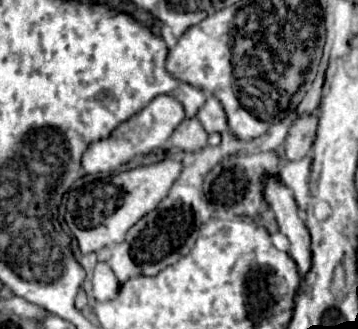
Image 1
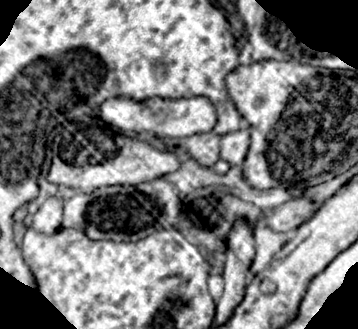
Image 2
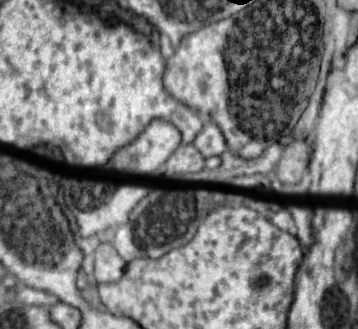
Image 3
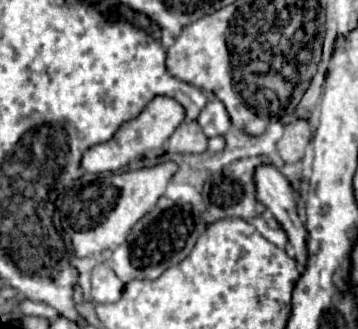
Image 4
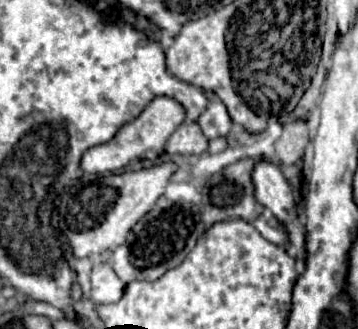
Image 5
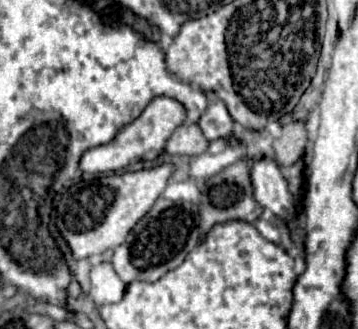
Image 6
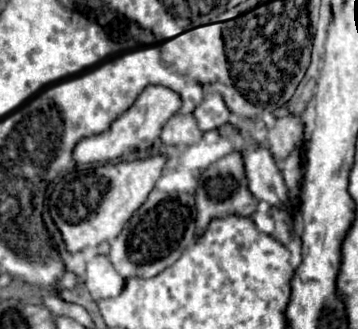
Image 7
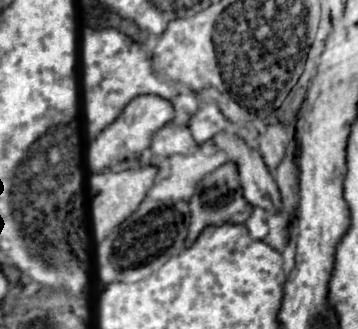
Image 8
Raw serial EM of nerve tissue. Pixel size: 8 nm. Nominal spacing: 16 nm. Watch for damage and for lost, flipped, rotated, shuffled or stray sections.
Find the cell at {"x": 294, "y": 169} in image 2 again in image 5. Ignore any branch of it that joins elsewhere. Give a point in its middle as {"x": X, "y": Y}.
{"x": 259, "y": 56}

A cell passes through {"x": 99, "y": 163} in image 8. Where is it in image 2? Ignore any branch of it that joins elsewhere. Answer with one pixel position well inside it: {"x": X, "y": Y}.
{"x": 172, "y": 119}

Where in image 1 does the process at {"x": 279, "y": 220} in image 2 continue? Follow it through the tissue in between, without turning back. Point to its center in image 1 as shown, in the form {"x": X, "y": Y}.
{"x": 303, "y": 136}

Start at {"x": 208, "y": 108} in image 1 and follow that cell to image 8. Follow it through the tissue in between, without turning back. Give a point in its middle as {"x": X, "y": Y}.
{"x": 209, "y": 122}

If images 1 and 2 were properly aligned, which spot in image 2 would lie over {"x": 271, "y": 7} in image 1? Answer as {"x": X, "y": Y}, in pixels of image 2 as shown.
{"x": 346, "y": 92}

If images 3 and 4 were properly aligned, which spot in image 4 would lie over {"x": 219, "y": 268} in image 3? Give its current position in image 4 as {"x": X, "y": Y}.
{"x": 217, "y": 282}

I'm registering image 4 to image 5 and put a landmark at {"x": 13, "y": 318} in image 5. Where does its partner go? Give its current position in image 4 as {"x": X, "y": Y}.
{"x": 13, "y": 318}

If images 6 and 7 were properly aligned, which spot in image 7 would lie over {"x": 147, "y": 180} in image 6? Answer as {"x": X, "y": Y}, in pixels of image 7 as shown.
{"x": 142, "y": 170}

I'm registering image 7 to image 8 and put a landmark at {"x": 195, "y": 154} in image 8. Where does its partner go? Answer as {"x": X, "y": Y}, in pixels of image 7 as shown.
{"x": 199, "y": 143}

